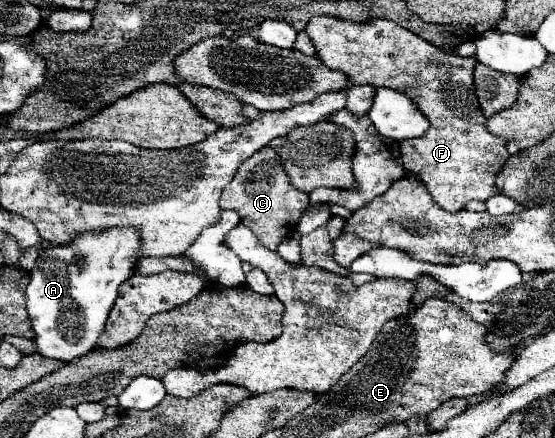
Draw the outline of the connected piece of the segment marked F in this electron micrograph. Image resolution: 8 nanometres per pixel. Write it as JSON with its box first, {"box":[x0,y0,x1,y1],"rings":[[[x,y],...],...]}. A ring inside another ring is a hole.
{"box":[306,17,510,211],"rings":[[[314,17],[306,33],[320,61],[330,69],[346,73],[352,85],[404,89],[428,117],[428,131],[414,141],[400,141],[400,153],[404,167],[424,181],[440,207],[460,211],[472,199],[486,201],[500,193],[494,179],[510,155],[502,137],[486,129],[486,117],[474,93],[476,57],[446,53],[386,19],[352,23],[334,17]]]}

